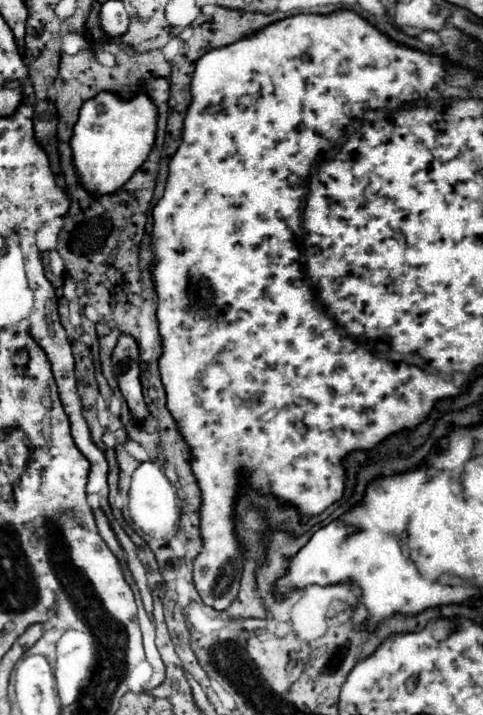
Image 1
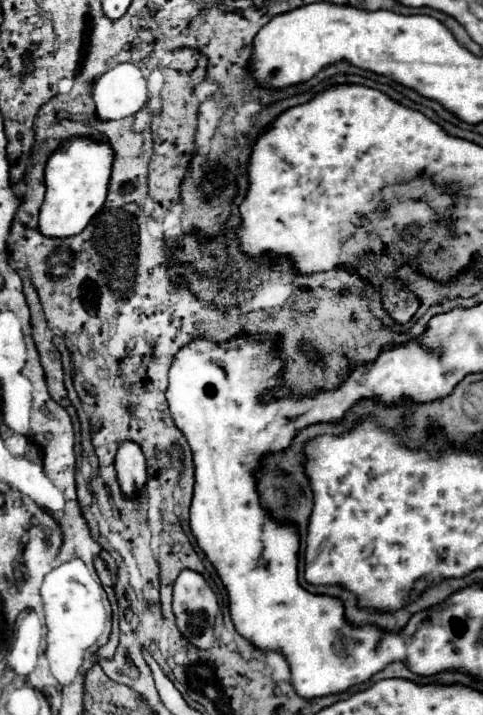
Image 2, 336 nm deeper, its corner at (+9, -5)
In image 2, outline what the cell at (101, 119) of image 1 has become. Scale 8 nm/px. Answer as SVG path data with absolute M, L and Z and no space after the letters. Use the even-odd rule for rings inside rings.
M75 136L65 140L47 160L47 194L39 214L39 230L53 238L79 234L89 224L89 220L101 210L107 198L113 160L115 152L107 140L97 140L93 136Z

